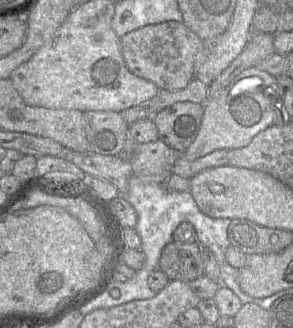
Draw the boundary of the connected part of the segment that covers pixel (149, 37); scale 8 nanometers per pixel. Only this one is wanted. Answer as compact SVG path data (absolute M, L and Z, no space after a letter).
M183 22L150 24L120 37L121 51L128 70L153 82L160 90L185 88L194 78L195 65L203 49L203 40Z

